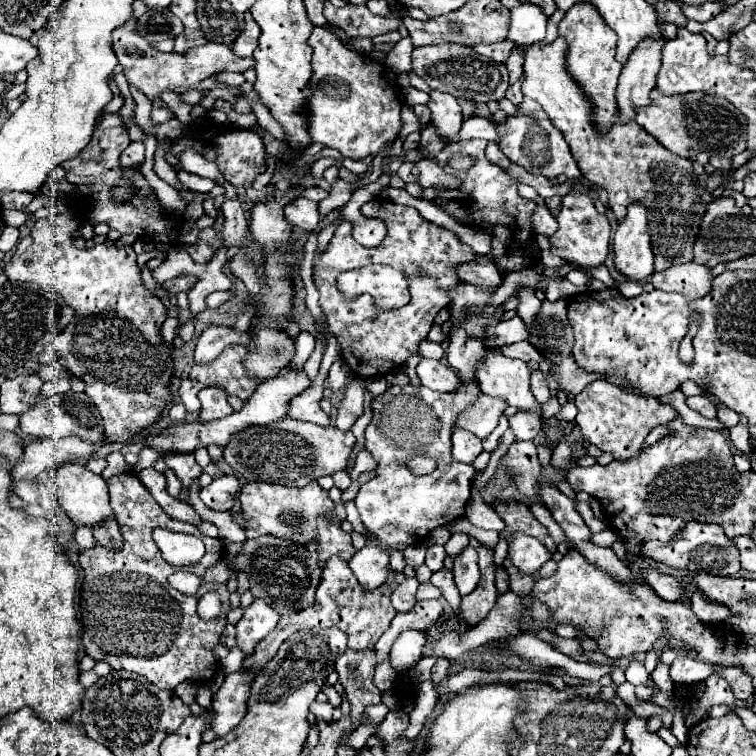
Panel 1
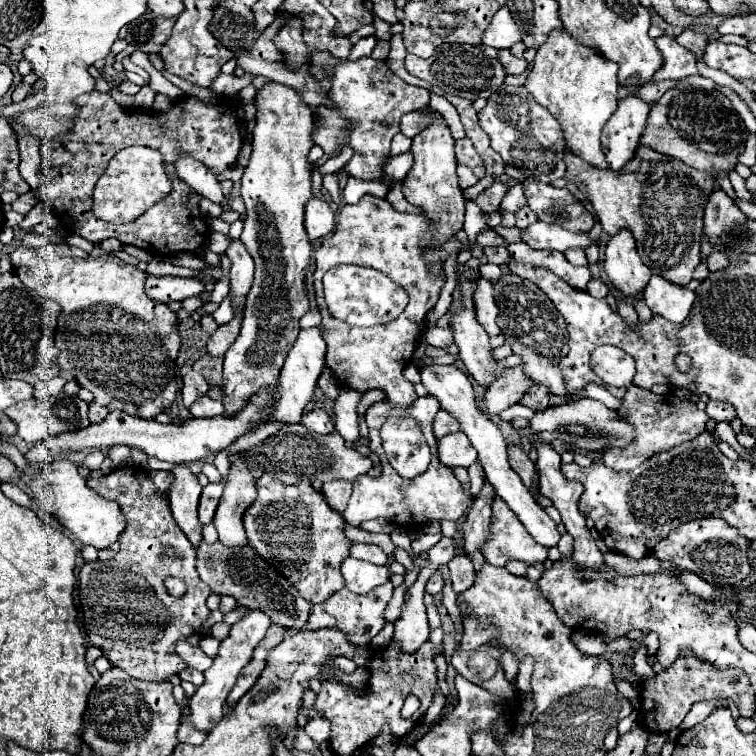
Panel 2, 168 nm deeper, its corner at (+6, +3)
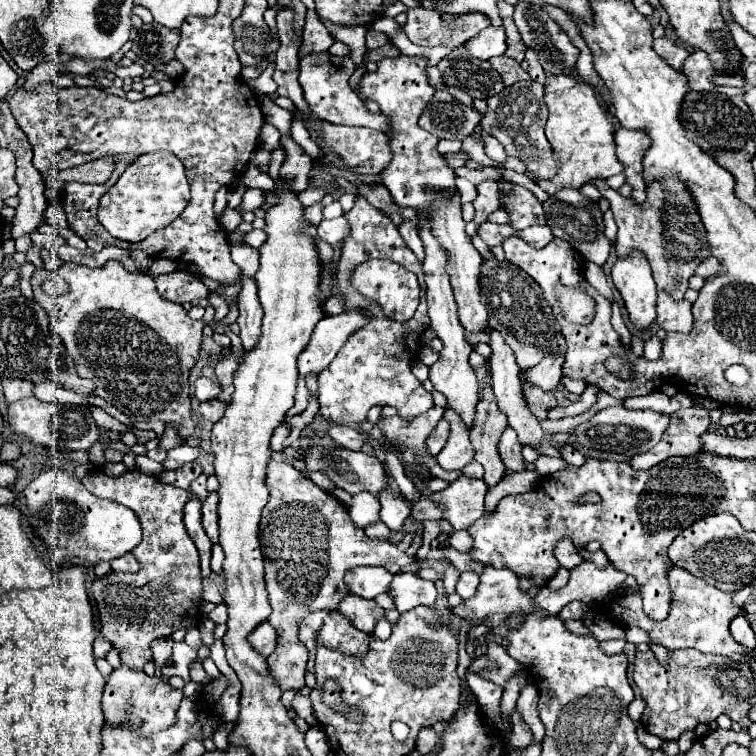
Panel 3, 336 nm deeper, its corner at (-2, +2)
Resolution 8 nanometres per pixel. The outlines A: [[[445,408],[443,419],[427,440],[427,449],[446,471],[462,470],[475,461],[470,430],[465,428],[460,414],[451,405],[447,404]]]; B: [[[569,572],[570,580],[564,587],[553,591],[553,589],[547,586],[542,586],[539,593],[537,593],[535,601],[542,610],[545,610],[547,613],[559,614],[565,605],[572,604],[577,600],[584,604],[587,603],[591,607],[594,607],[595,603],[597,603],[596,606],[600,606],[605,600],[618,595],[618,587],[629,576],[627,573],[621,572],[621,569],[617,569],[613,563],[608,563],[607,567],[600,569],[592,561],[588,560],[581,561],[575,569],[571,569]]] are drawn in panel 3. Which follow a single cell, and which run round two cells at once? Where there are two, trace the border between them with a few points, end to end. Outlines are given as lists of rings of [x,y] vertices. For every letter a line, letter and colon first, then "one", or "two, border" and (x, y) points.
A: two, border (443, 418), (449, 424), (449, 432), (442, 447), (435, 456)
B: one

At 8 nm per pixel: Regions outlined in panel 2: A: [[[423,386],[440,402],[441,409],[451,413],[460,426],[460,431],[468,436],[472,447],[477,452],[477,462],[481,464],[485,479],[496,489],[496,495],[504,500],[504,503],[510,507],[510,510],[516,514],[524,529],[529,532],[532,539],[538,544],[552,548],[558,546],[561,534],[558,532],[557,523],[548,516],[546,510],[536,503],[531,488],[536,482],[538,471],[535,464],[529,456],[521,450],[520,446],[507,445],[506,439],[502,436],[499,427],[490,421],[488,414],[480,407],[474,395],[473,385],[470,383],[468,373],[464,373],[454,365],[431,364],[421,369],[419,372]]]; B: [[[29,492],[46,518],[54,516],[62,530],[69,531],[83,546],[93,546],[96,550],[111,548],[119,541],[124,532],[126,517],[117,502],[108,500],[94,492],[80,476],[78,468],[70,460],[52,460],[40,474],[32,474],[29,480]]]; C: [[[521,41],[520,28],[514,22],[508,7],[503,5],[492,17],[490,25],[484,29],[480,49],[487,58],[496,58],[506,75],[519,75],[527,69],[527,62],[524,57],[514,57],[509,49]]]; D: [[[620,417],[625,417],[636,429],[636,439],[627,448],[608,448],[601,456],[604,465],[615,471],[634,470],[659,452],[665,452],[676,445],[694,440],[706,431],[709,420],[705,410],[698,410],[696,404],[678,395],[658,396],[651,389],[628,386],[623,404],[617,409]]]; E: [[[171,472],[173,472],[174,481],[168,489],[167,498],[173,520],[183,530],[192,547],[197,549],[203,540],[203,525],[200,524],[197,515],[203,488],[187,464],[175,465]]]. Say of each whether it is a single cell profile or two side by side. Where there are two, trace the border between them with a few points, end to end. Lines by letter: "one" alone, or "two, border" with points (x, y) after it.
A: two, border (509, 446), (506, 451), (509, 466), (530, 490)
B: one
C: two, border (481, 46), (495, 47), (508, 49)
D: one
E: one

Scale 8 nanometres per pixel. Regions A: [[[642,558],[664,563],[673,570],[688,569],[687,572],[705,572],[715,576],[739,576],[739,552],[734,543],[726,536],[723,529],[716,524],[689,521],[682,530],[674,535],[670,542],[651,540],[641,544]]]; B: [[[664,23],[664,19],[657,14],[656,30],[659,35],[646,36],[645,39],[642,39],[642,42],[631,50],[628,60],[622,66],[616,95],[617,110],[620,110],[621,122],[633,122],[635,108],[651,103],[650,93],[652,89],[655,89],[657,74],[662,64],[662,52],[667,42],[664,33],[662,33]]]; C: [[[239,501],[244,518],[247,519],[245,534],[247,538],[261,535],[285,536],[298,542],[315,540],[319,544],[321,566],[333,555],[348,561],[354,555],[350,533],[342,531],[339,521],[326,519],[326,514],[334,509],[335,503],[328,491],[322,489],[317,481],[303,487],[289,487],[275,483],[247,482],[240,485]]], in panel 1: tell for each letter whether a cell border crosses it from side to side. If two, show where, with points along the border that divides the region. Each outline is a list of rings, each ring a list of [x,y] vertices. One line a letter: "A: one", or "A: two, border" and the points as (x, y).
A: one
B: one
C: one

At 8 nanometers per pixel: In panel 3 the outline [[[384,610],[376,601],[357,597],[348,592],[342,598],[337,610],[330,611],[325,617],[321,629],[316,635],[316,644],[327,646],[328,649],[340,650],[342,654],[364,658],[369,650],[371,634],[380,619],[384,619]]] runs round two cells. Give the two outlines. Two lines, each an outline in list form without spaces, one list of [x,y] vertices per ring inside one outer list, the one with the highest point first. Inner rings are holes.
[[[348,592],[338,605],[338,613],[344,615],[353,627],[360,631],[372,634],[376,623],[384,619],[384,610],[376,601],[357,597]]]
[[[338,610],[330,611],[316,635],[316,644],[328,649],[340,650],[342,654],[364,658],[369,650],[371,634],[353,627]]]

